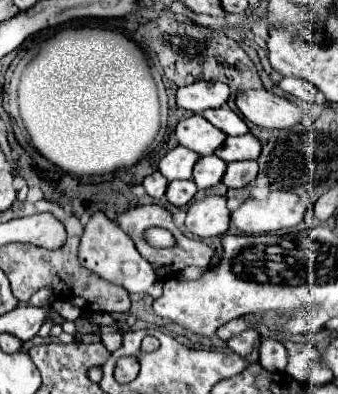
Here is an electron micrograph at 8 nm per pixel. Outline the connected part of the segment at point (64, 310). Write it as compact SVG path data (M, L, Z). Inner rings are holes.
M53 301L53 309L67 321L77 321L81 315L81 309L69 301Z

